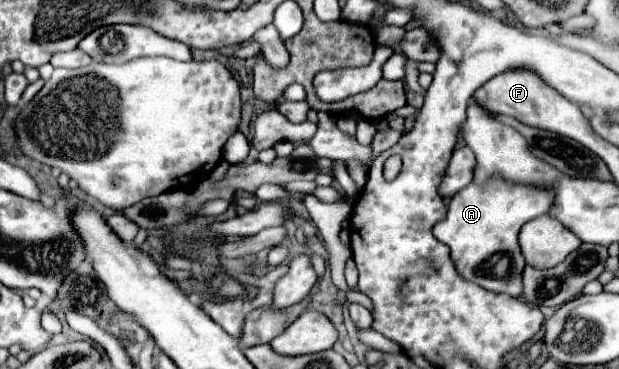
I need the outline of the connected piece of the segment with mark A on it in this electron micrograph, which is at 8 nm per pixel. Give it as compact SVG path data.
M490 179L484 185L470 183L448 203L446 217L434 225L434 237L448 245L458 275L494 293L518 297L522 293L524 257L518 247L518 231L524 223L546 215L554 193L528 185Z

